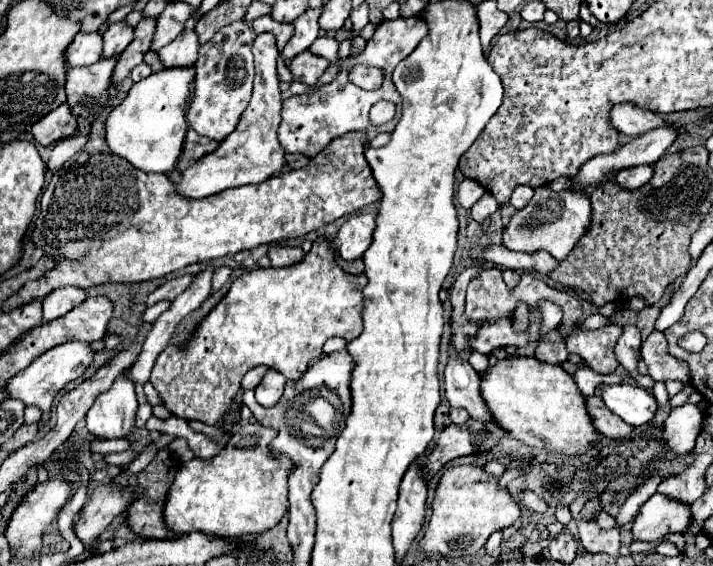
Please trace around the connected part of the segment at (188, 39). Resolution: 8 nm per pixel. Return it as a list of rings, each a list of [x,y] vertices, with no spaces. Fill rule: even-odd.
[[[184,31],[180,33],[170,45],[166,45],[164,49],[158,51],[164,67],[190,67],[192,63],[196,63],[198,57],[198,35],[196,31]]]

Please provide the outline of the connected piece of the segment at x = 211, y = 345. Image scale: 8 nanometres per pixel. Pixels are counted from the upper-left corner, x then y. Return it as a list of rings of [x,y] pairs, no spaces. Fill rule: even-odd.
[[[318,237],[304,257],[304,261],[292,267],[258,267],[238,277],[232,283],[226,299],[210,311],[210,315],[202,321],[202,325],[196,329],[194,337],[184,349],[166,347],[164,353],[160,353],[160,359],[154,365],[149,381],[160,393],[164,407],[168,407],[172,415],[188,421],[198,419],[206,425],[216,425],[216,421],[230,407],[232,399],[242,393],[240,381],[246,371],[254,369],[256,365],[266,365],[276,367],[280,373],[286,375],[288,381],[298,381],[306,373],[310,363],[322,357],[322,345],[330,337],[352,341],[362,333],[362,289],[368,281],[364,273],[350,275],[342,271],[336,263],[336,245],[324,237]]]

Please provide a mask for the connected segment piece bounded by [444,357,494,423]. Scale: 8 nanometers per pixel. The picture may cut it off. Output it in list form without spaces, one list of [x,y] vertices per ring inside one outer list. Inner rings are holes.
[[[452,357],[444,371],[444,387],[446,399],[452,407],[464,407],[476,421],[494,423],[494,417],[480,399],[480,377],[470,363],[464,363],[460,357]]]

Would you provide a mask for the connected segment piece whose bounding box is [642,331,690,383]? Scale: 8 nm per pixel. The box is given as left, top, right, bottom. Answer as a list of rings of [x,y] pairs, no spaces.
[[[652,331],[642,343],[642,361],[648,365],[648,373],[654,381],[678,379],[682,383],[690,381],[688,365],[668,353],[668,343],[664,333]]]

